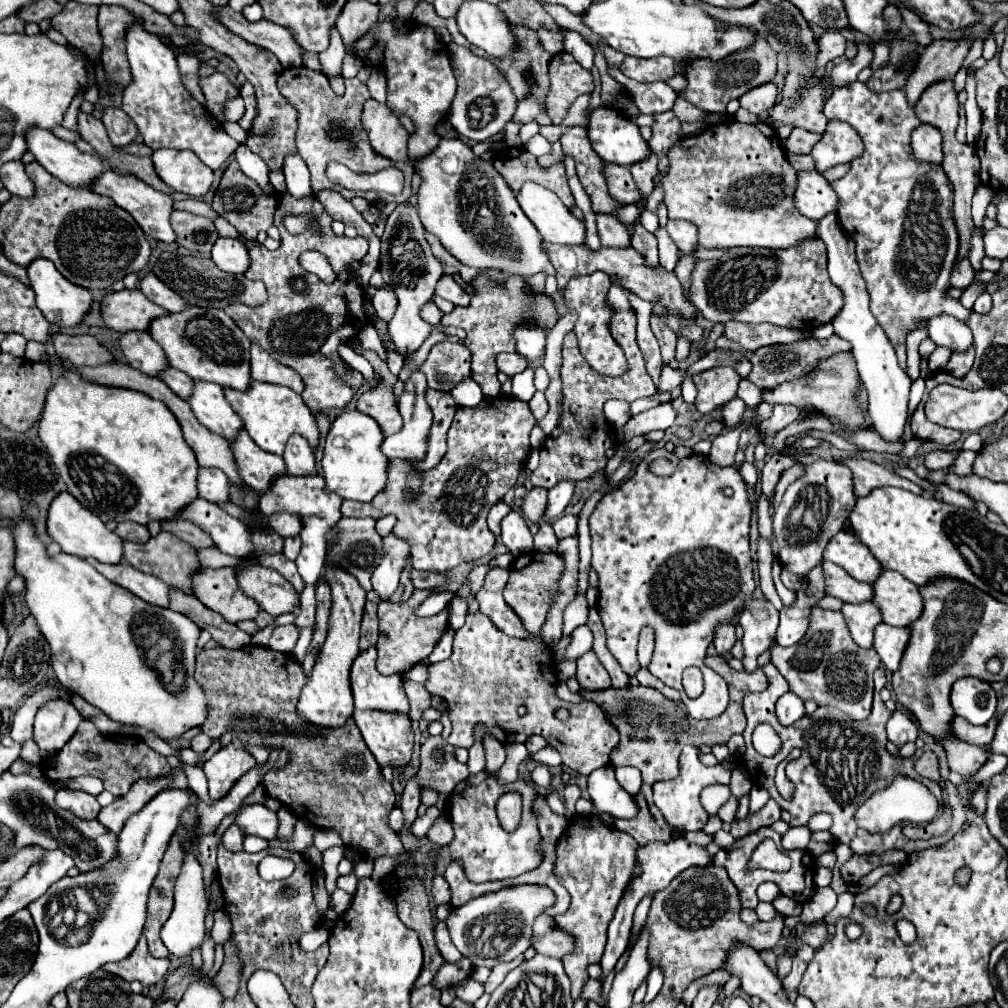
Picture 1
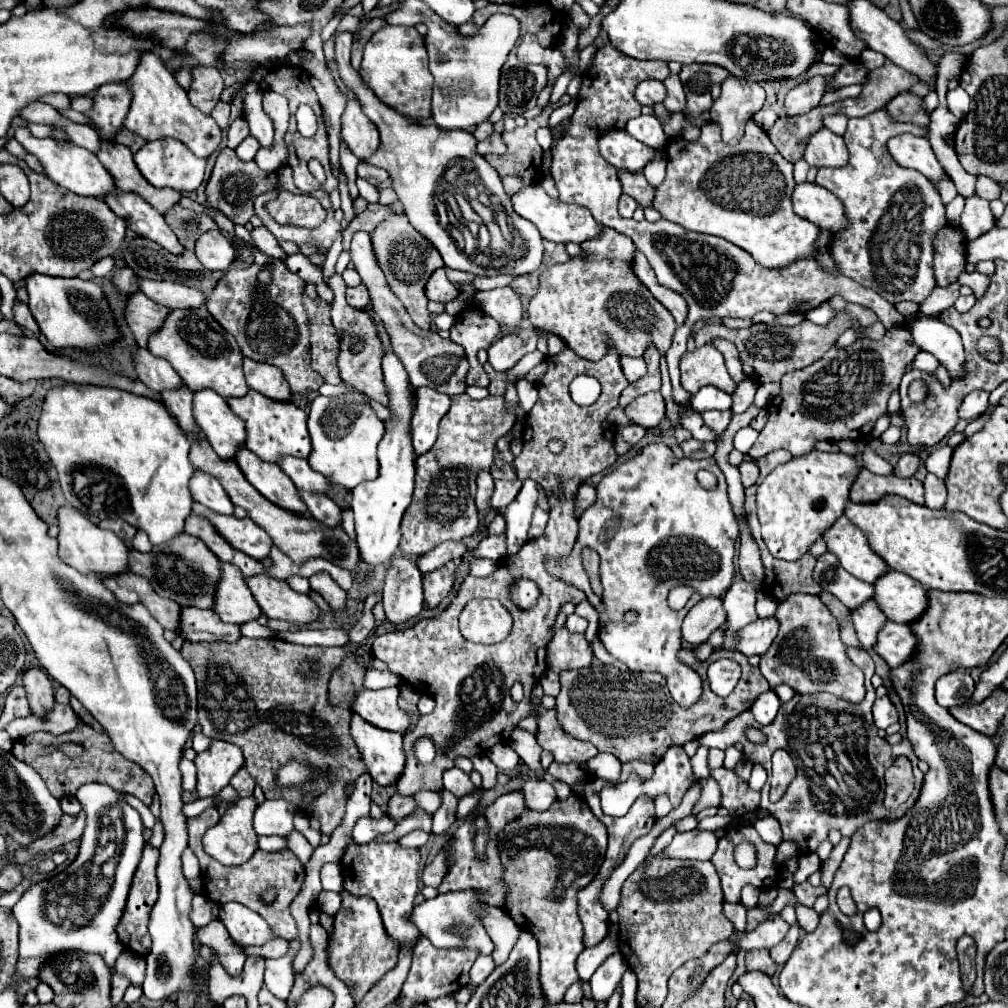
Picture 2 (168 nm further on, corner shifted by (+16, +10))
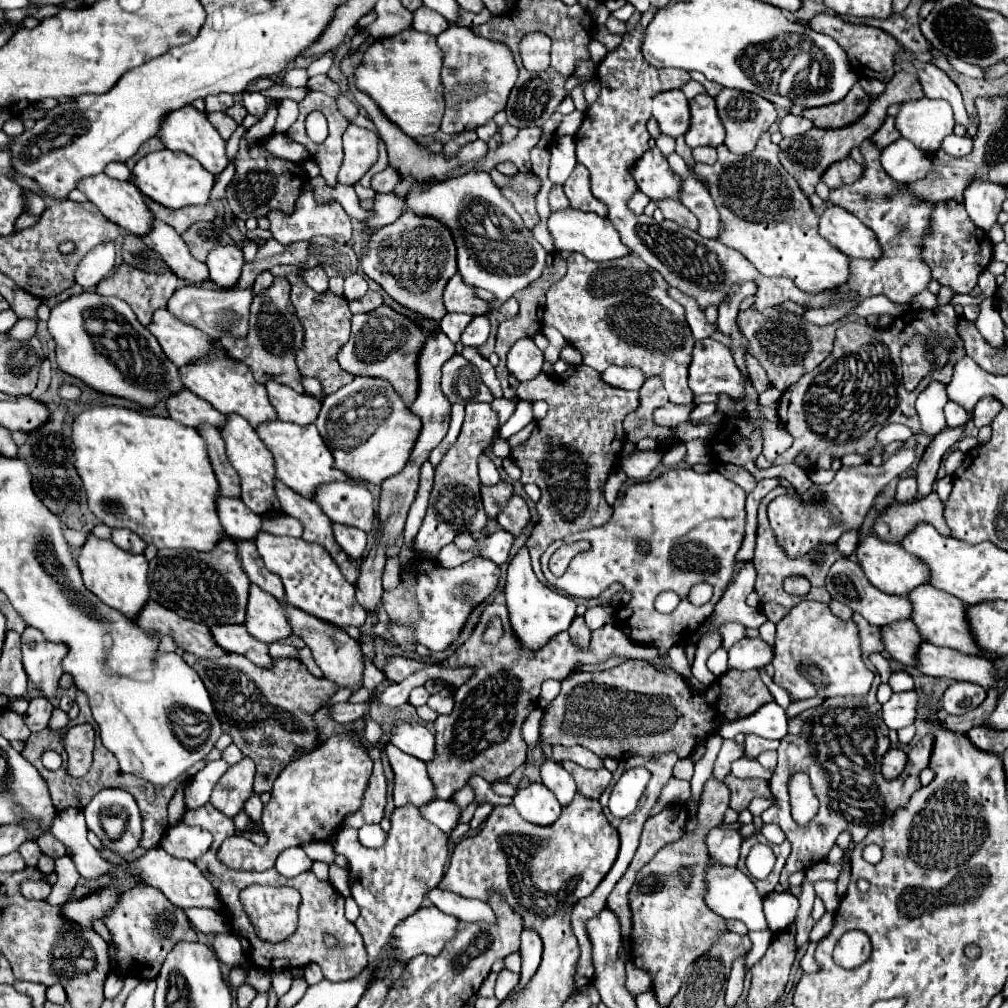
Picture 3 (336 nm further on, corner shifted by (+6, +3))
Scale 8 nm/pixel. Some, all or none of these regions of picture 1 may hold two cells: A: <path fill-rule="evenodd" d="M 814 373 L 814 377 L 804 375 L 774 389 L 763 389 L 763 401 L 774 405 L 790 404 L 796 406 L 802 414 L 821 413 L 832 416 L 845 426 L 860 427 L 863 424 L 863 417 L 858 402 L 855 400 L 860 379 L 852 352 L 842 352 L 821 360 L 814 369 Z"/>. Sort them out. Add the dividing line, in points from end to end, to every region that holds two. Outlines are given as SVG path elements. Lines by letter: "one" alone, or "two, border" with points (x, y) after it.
A: one

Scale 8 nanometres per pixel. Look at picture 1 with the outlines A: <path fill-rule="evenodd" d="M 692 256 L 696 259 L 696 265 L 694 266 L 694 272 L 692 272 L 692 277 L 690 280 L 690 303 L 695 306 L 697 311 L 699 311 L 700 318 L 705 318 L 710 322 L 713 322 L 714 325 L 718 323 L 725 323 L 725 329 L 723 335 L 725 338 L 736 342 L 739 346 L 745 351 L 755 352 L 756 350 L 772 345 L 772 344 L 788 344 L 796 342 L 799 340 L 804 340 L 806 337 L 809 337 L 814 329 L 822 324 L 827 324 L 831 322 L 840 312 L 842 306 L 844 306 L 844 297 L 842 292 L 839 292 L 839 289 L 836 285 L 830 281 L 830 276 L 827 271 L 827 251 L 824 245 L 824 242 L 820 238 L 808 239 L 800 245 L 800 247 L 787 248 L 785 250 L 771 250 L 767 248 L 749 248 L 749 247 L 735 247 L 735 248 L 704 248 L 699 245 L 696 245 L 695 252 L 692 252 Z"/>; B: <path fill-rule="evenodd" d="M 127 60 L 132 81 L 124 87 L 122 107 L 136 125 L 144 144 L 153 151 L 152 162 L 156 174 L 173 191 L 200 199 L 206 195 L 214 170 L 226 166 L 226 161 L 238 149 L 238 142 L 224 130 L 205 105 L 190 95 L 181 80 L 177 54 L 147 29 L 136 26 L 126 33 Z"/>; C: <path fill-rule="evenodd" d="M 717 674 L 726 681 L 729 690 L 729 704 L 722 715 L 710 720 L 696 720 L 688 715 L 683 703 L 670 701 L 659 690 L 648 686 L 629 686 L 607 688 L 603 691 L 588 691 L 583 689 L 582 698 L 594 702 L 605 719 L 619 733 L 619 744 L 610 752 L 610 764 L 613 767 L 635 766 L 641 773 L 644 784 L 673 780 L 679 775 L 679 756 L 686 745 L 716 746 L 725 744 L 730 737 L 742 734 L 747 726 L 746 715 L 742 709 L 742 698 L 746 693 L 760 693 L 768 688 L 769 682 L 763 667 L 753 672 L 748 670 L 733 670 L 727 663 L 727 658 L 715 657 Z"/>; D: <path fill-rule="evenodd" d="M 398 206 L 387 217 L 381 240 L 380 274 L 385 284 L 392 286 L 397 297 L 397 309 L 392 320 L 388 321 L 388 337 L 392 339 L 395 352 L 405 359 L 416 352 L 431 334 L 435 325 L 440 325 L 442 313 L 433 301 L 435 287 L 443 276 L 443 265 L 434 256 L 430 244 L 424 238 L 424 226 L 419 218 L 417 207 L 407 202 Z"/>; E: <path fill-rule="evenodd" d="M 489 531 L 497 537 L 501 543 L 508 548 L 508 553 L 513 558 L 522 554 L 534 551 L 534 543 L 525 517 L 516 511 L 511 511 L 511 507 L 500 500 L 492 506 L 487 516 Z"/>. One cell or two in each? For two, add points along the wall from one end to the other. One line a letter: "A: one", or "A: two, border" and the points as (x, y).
A: two, border (725, 323), (730, 319), (747, 323), (769, 322), (783, 327), (801, 329), (810, 333)
B: two, border (153, 151), (163, 147), (191, 150), (213, 170)
C: one
D: two, border (432, 299), (420, 309), (419, 315), (434, 325)
E: two, border (510, 510), (501, 519), (498, 537)

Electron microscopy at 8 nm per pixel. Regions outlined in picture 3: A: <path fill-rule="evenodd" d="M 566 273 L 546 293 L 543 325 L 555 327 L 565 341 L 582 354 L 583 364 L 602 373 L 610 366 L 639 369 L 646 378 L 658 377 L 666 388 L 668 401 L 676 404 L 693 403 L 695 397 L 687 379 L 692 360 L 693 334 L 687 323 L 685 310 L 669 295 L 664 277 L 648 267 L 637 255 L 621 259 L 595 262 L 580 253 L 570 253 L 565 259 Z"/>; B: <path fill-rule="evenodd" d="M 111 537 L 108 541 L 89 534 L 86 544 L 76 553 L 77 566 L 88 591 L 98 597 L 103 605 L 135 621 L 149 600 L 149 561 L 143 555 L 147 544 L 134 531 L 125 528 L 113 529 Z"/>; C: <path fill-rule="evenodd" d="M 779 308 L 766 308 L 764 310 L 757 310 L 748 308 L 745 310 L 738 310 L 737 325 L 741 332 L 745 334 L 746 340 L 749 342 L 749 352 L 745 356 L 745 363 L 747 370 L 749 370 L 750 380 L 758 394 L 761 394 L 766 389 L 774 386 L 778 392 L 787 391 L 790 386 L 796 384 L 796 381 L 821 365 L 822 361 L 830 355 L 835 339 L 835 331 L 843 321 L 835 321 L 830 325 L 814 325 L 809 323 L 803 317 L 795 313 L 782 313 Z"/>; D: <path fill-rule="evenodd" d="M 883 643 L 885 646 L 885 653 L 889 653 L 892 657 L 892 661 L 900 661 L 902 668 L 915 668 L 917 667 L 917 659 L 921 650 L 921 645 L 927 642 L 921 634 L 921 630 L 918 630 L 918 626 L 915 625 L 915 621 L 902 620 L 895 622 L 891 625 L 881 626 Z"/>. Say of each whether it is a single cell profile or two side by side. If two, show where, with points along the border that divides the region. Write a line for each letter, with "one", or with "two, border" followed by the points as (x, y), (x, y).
A: one
B: two, border (110, 540), (132, 554), (142, 554)
C: two, border (748, 354), (757, 358), (771, 385)
D: one

